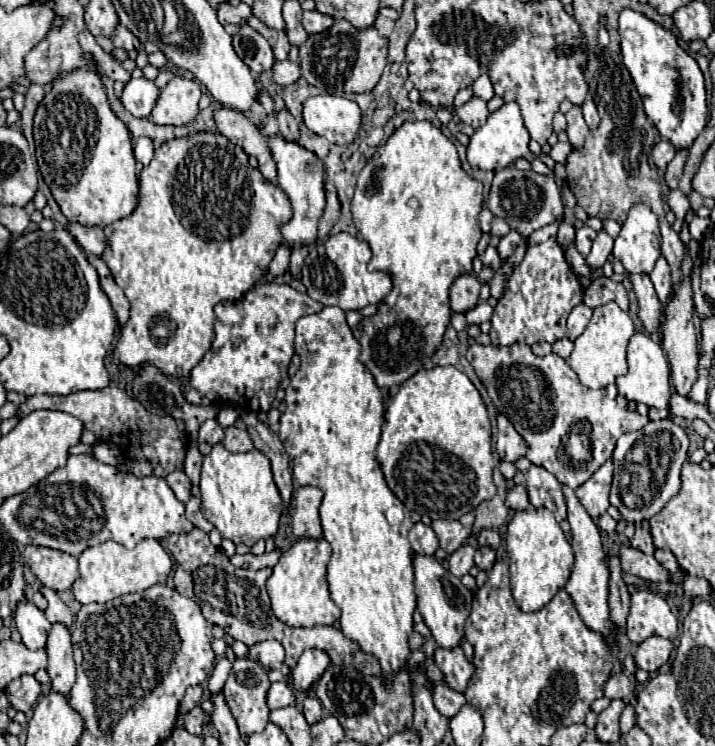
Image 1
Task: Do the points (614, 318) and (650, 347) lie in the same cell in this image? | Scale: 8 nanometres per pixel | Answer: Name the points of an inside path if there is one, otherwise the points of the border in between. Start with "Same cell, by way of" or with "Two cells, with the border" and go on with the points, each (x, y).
Two cells, with the border (615, 384), (616, 378), (618, 378), (618, 376), (623, 376), (624, 374), (628, 373), (627, 345), (630, 341), (630, 338), (635, 334), (635, 332)

